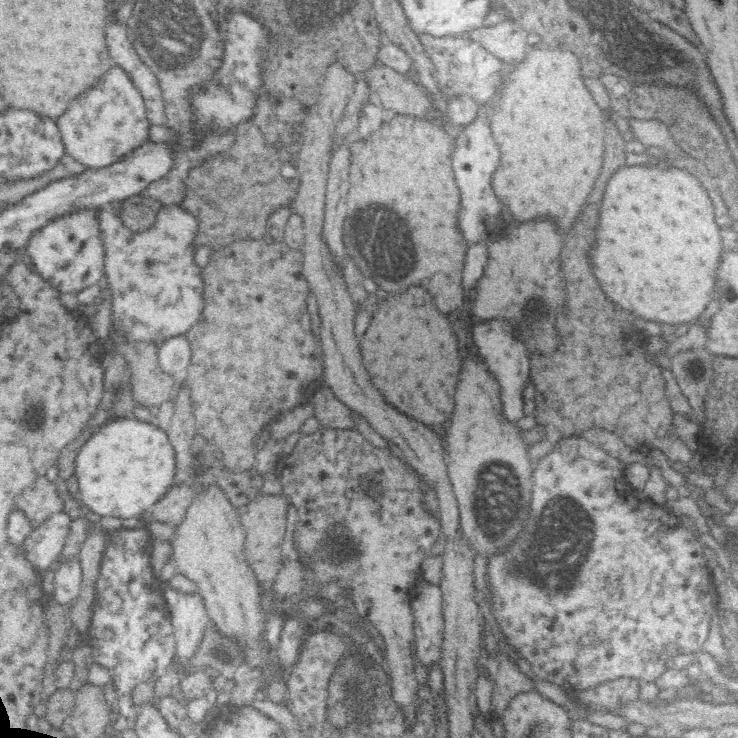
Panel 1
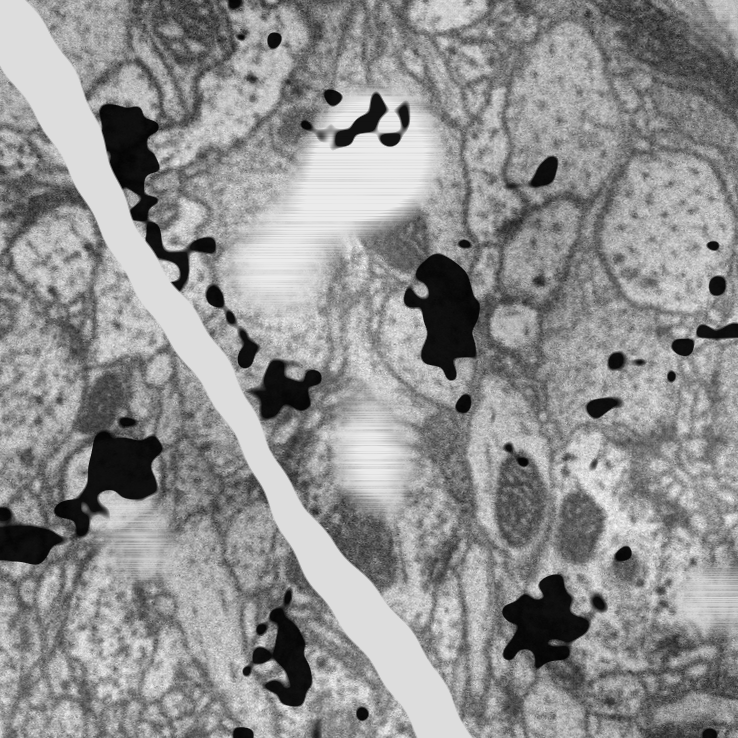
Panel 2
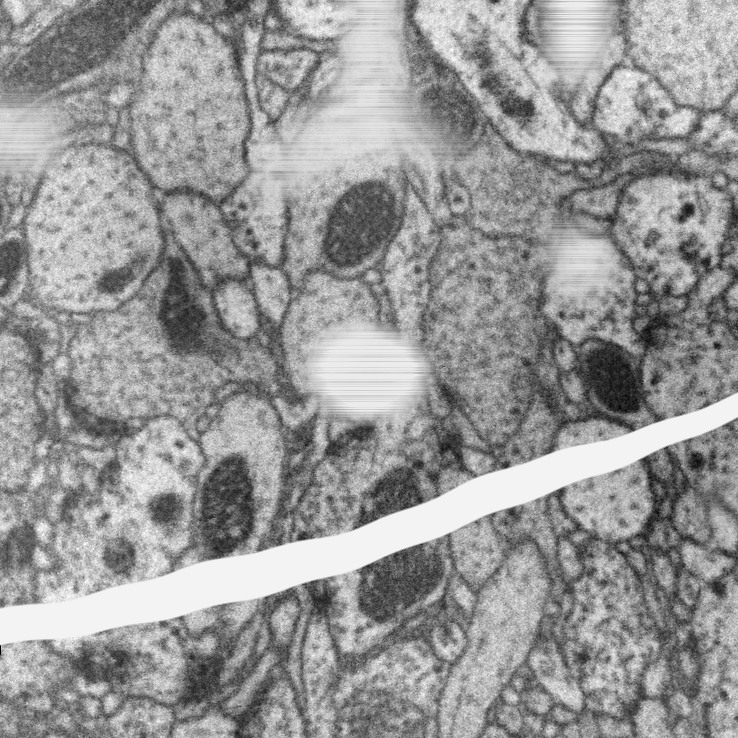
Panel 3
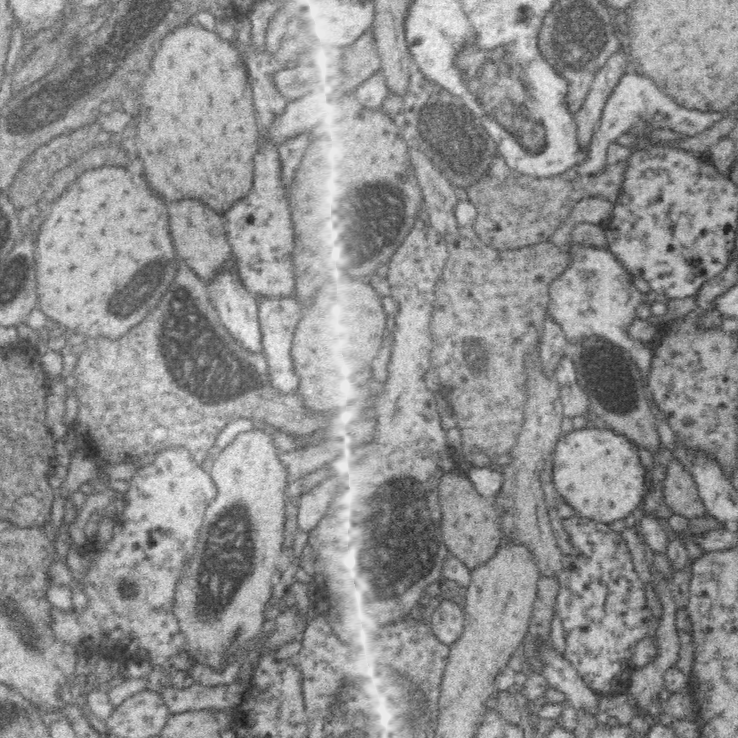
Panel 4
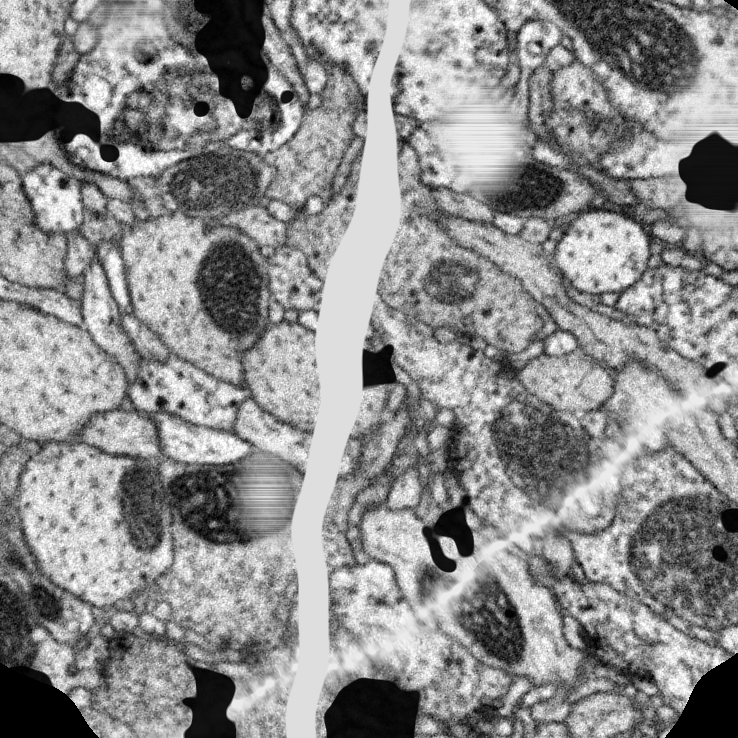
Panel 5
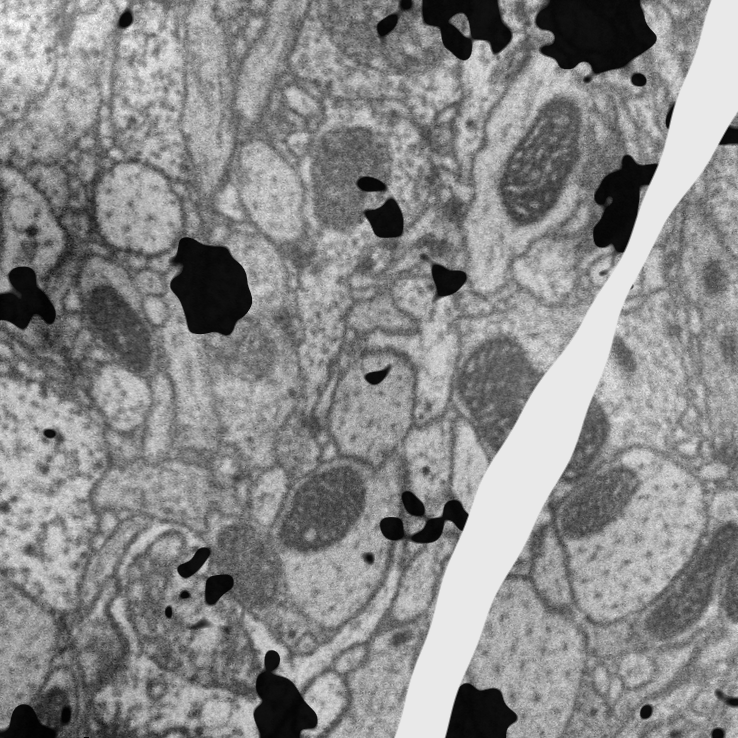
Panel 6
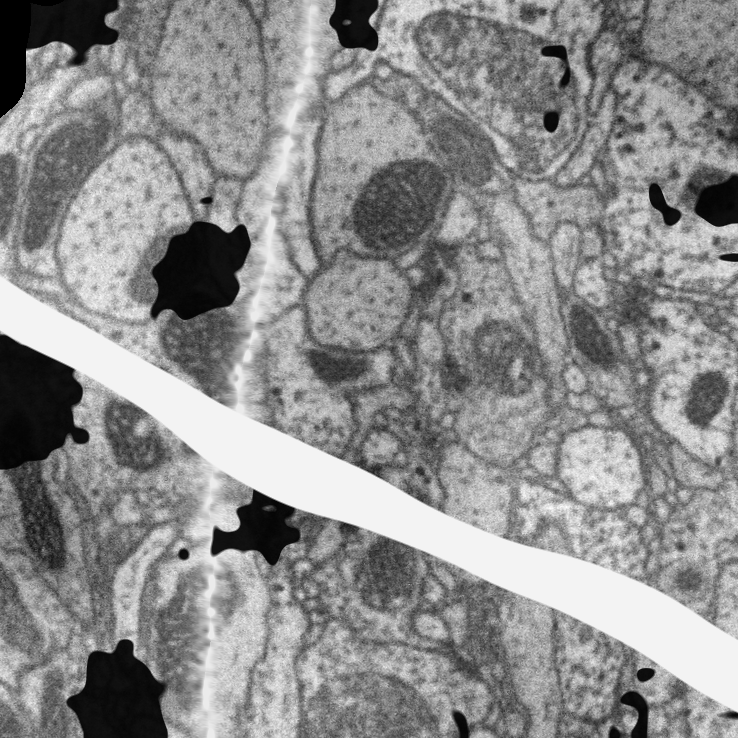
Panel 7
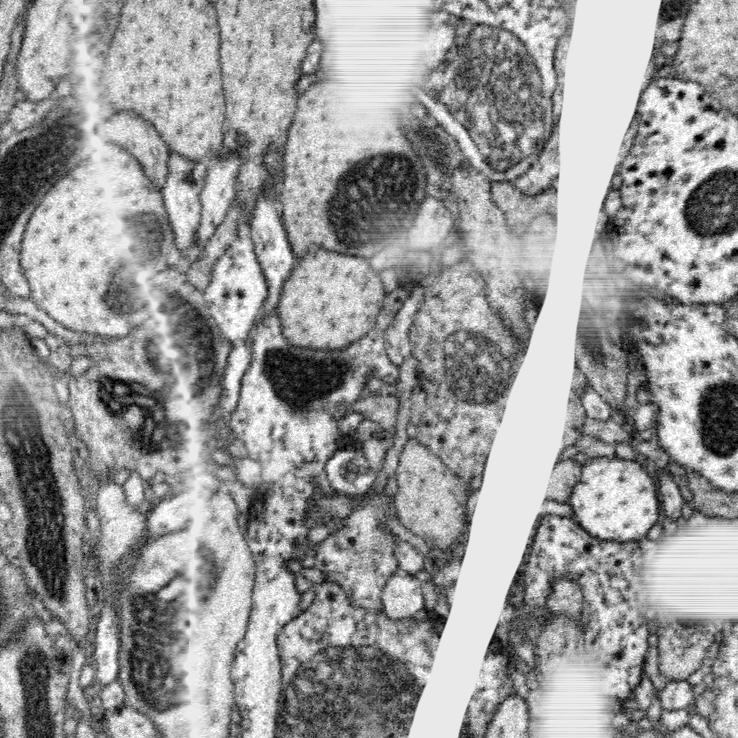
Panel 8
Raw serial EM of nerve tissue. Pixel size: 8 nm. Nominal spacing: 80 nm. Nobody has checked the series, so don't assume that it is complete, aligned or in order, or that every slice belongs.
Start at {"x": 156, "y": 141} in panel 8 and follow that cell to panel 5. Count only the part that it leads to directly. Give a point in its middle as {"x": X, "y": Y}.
{"x": 121, "y": 432}

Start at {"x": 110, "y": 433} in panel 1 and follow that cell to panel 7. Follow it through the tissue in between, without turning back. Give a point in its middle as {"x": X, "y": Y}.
{"x": 602, "y": 467}

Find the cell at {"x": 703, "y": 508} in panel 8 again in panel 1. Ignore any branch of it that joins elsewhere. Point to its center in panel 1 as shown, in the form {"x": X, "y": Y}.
{"x": 38, "y": 501}

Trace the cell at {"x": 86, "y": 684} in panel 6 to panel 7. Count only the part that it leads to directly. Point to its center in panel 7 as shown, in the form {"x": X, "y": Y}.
{"x": 605, "y": 56}

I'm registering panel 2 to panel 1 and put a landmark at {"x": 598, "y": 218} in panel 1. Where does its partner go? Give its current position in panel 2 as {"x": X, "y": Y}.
{"x": 617, "y": 206}

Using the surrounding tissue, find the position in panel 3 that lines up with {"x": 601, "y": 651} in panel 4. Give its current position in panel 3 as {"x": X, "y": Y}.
{"x": 606, "y": 677}

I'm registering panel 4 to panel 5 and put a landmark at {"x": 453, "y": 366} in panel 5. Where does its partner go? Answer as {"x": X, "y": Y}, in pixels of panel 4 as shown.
{"x": 415, "y": 412}

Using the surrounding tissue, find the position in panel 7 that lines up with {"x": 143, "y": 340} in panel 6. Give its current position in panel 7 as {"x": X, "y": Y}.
{"x": 583, "y": 341}

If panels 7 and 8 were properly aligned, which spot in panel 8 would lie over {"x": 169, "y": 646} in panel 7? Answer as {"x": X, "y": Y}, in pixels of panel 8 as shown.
{"x": 154, "y": 634}

